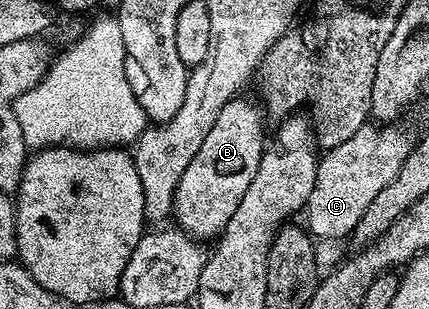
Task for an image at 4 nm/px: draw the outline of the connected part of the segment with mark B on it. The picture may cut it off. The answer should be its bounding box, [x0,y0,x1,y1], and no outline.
[173,99,266,242]

